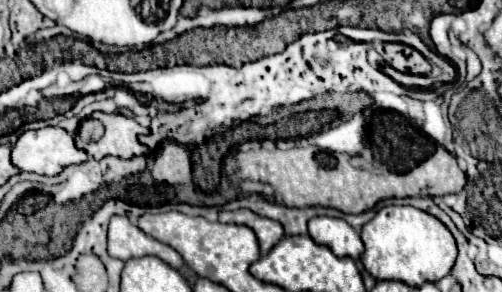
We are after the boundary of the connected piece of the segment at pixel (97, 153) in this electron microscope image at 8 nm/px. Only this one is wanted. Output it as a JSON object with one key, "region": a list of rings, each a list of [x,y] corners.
{"region":[[[94,112],[92,118],[100,120],[106,128],[104,136],[98,142],[80,144],[80,148],[86,150],[94,160],[102,160],[104,156],[132,158],[148,152],[148,148],[138,142],[138,134],[148,134],[148,128],[142,128],[136,120],[106,112]]]}

